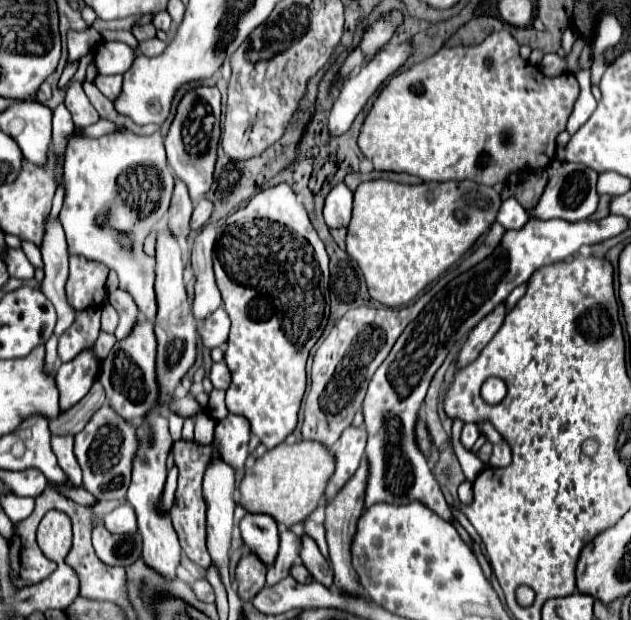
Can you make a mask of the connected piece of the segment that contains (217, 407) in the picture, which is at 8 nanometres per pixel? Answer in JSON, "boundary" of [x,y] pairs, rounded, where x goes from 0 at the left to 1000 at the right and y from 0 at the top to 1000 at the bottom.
{"boundary":[[[338,627],[334,637],[331,637],[331,653],[328,653],[328,666],[347,679],[347,676],[357,676],[363,669],[360,656],[357,656],[357,634],[353,631],[344,631]]]}

